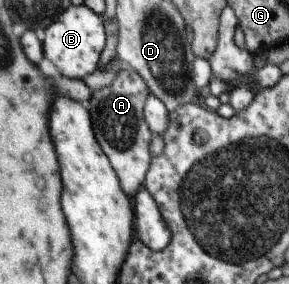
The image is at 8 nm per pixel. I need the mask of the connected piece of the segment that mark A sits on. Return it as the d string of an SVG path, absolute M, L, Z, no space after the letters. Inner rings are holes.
M123 65L110 82L110 86L93 92L92 98L86 102L99 145L114 165L124 194L132 199L143 187L151 163L150 142L153 134L144 118L144 104L150 95L150 90L140 74L134 68Z

